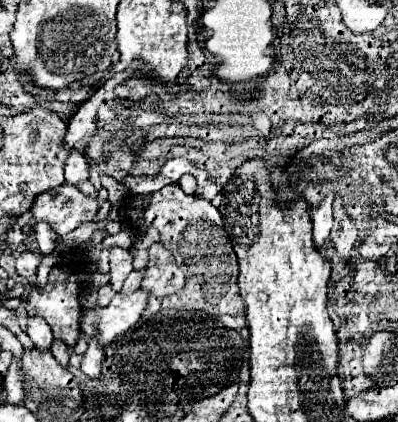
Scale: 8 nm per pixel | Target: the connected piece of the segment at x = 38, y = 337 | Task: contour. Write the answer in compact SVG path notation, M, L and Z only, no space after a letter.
M29 317L27 319L27 335L31 337L31 341L39 349L49 349L51 341L53 341L53 333L51 333L47 321L41 317Z

